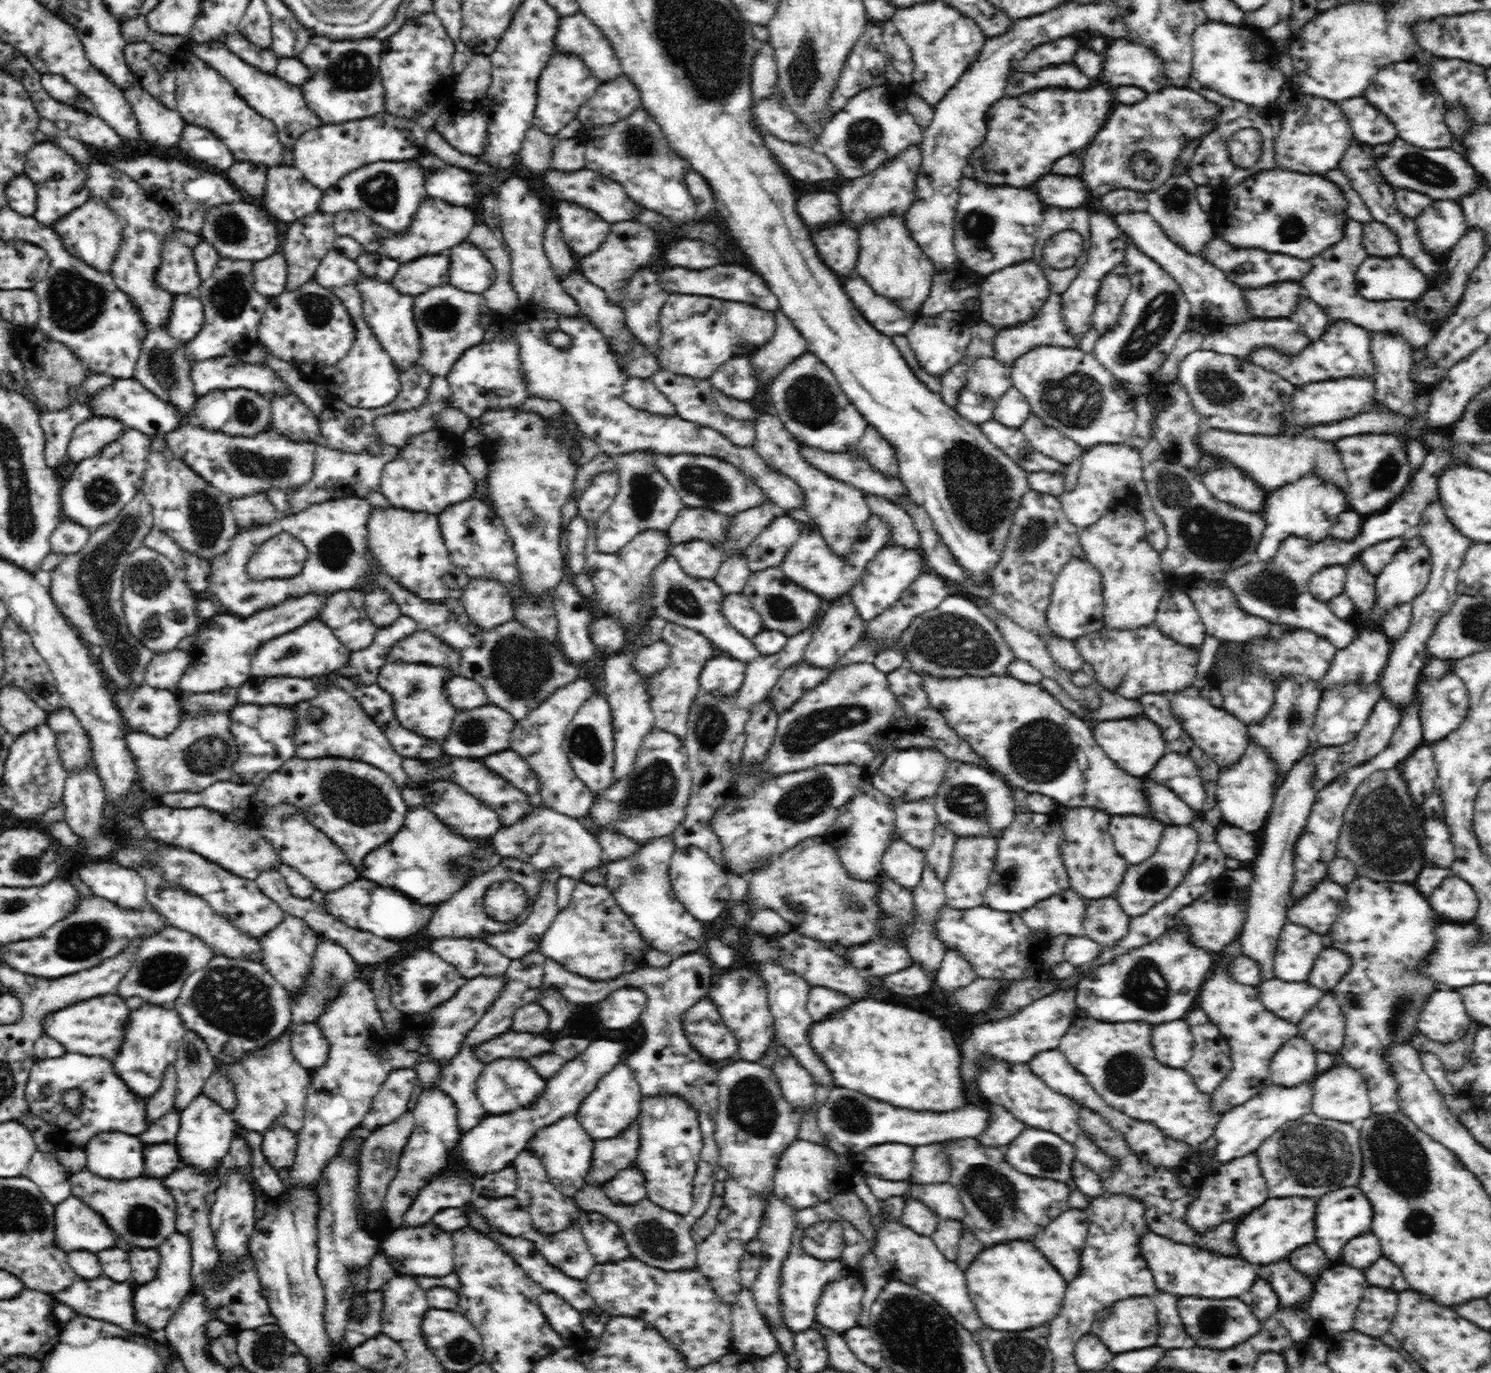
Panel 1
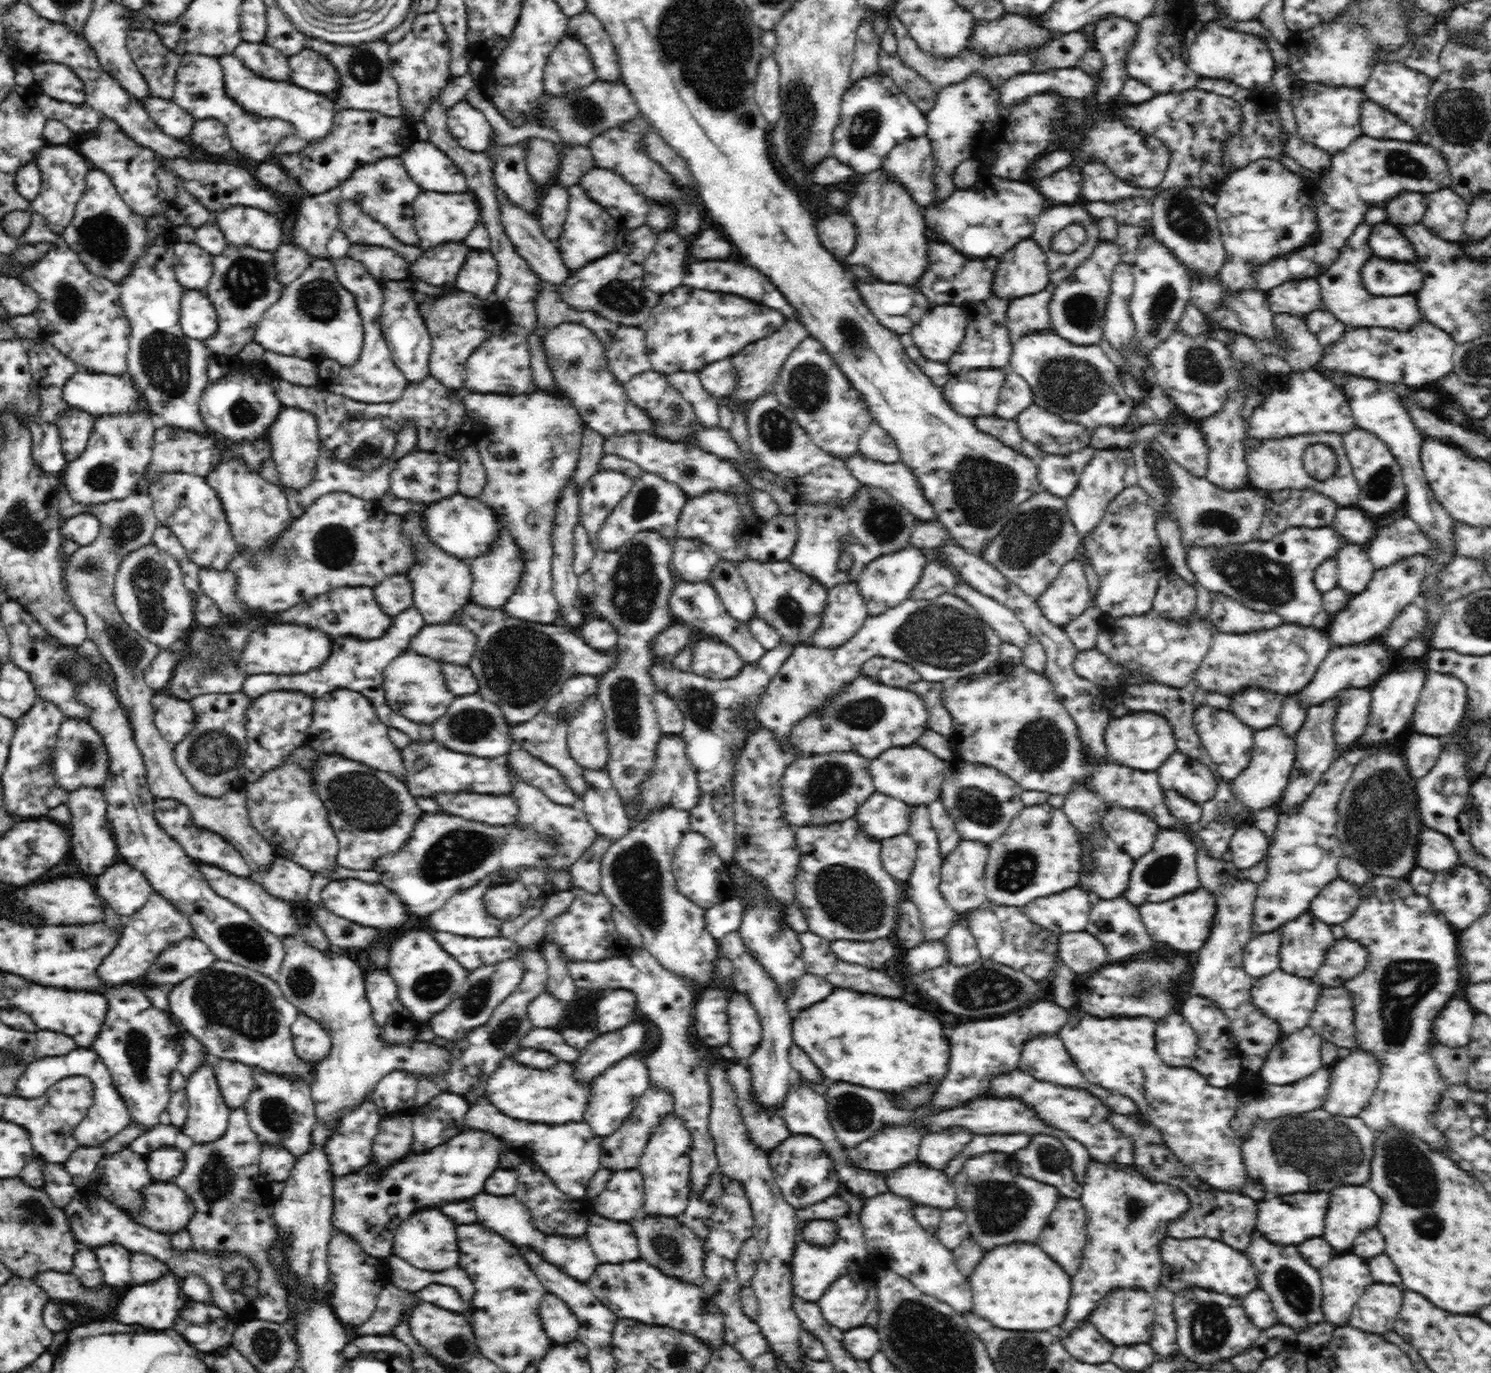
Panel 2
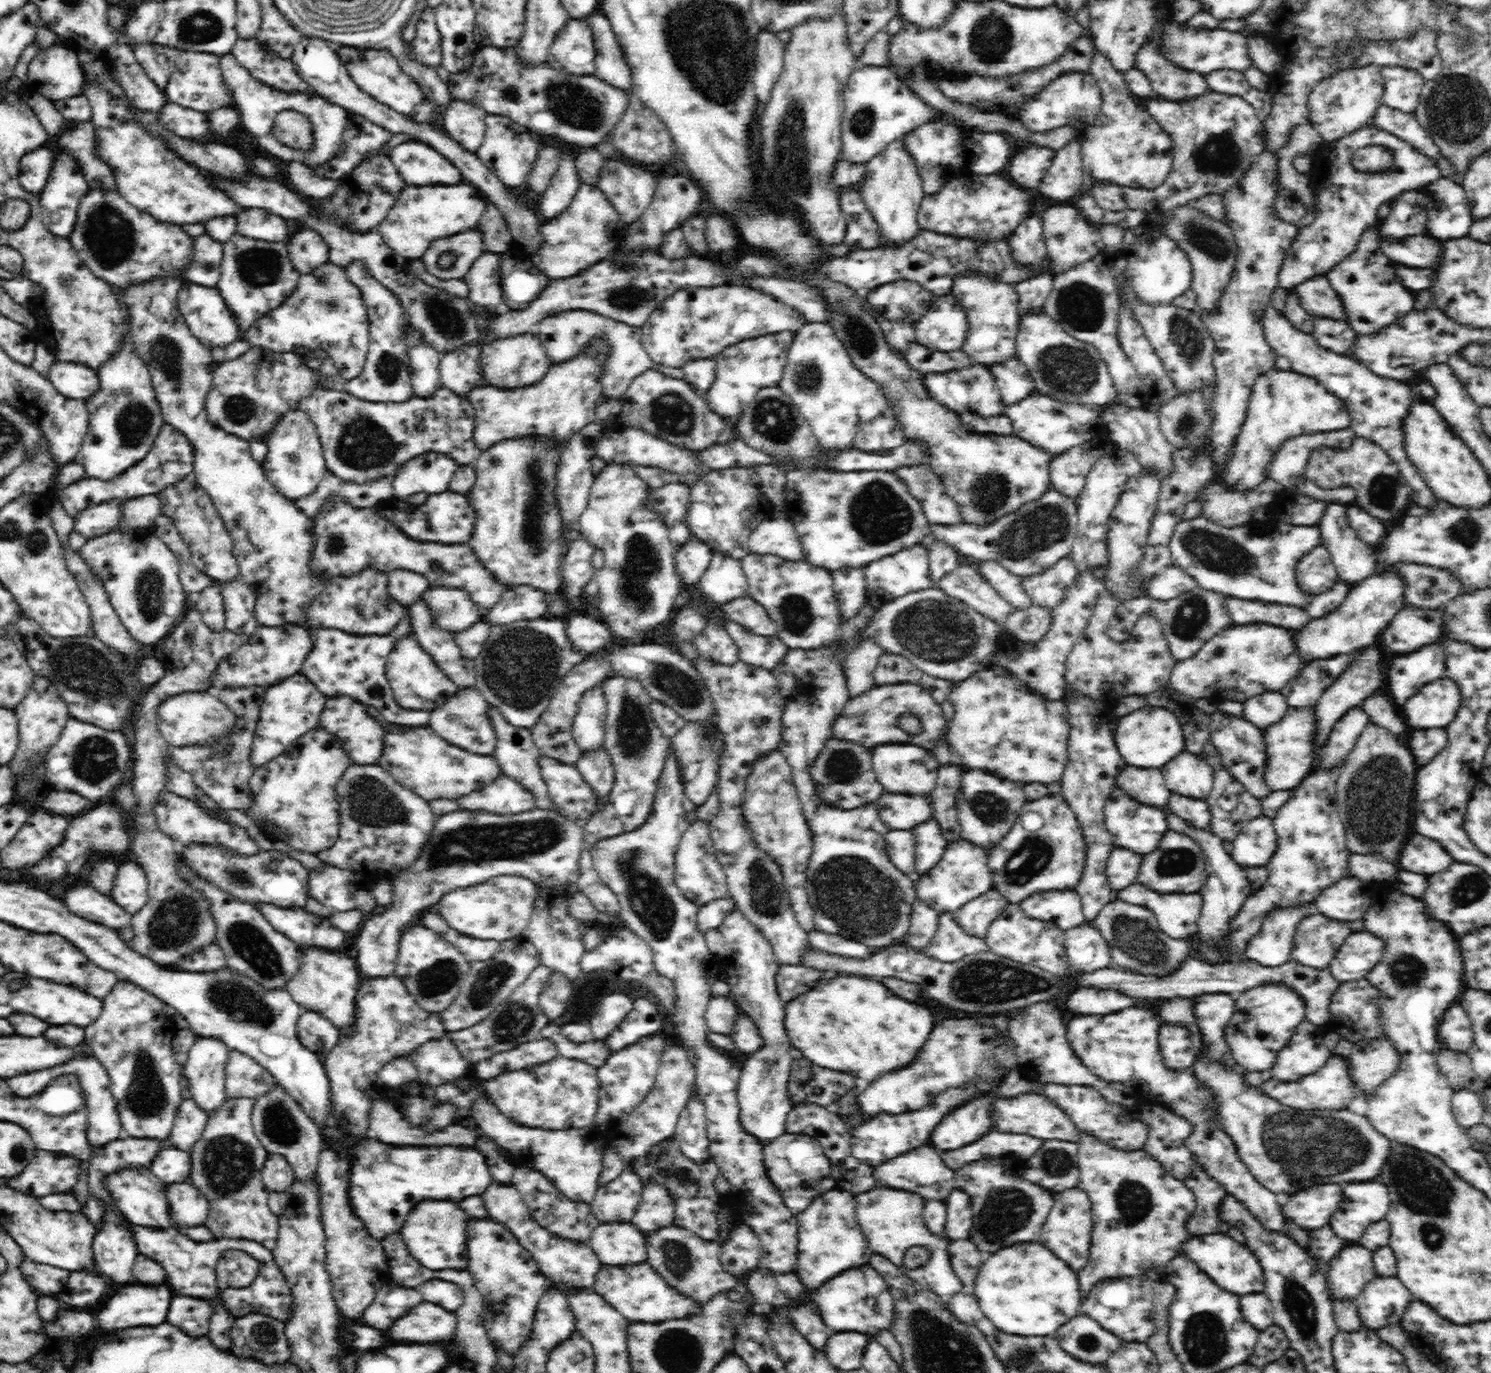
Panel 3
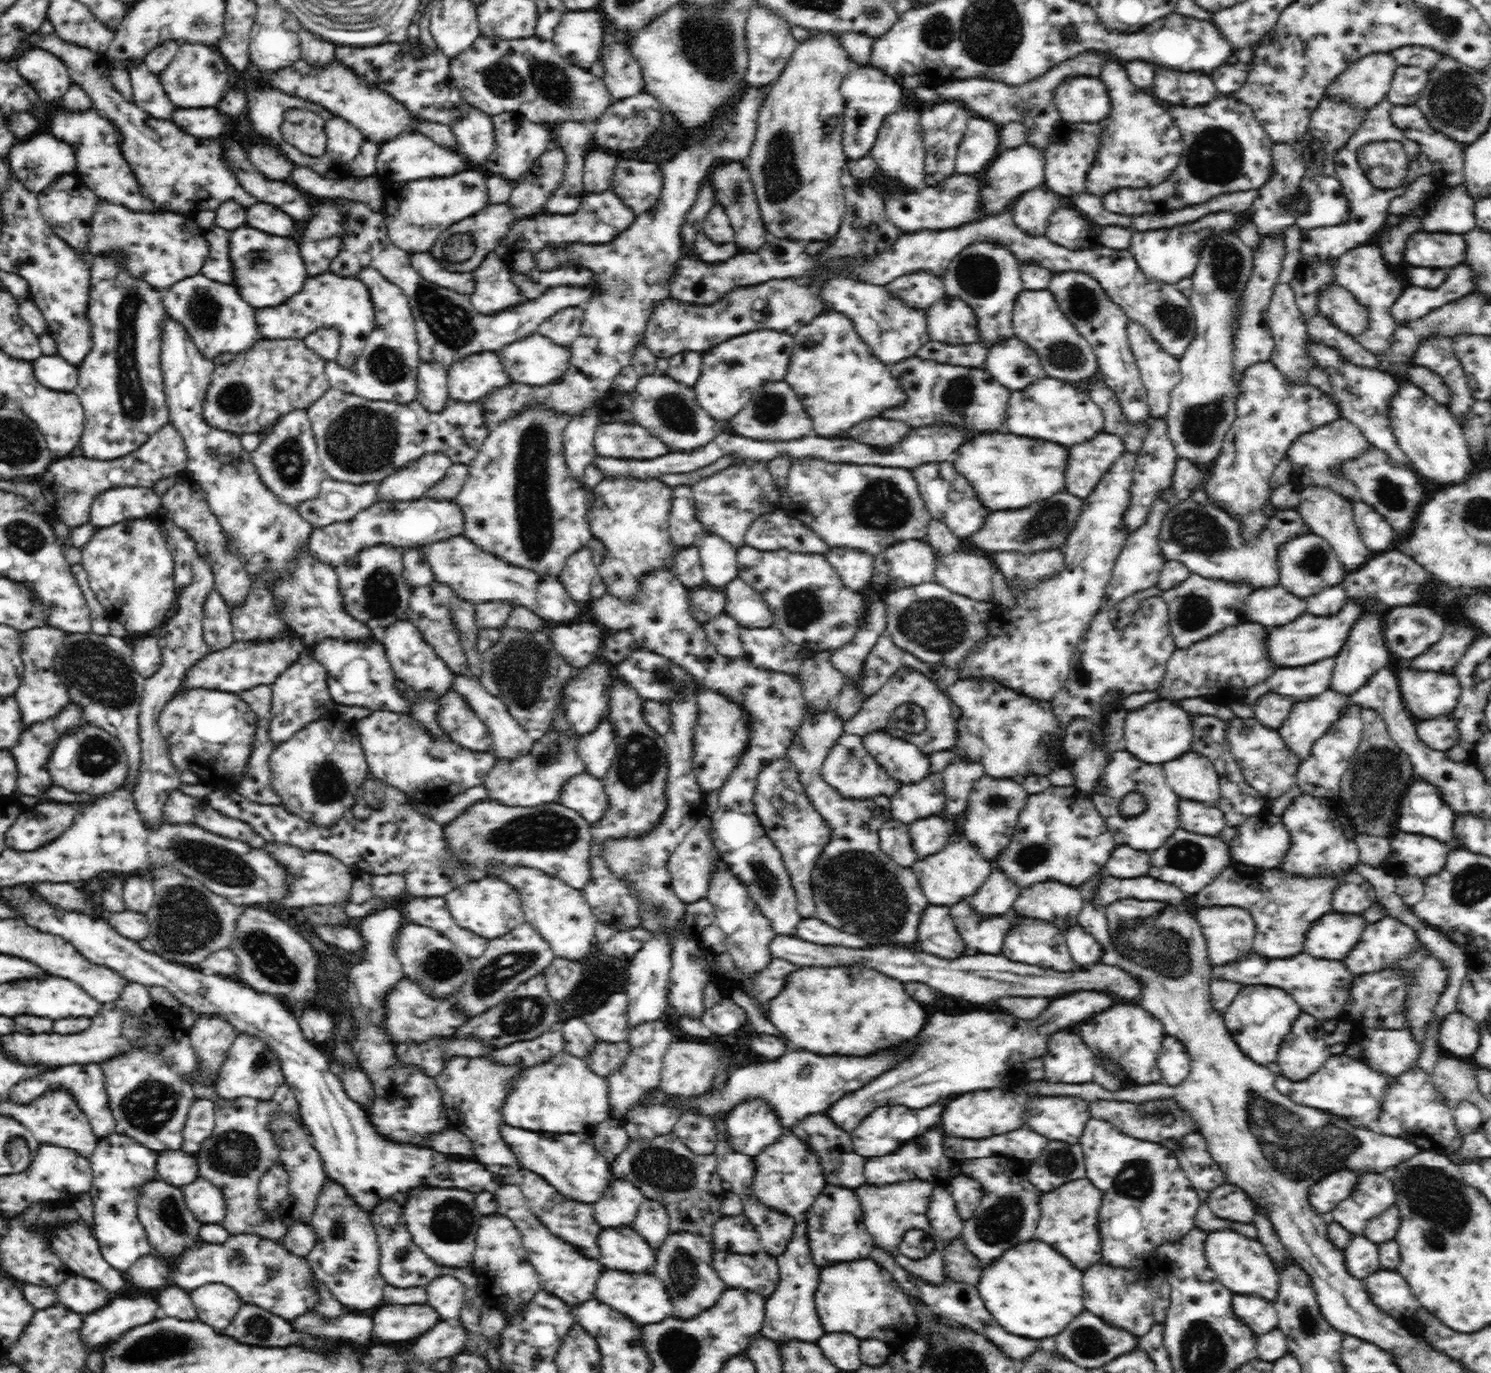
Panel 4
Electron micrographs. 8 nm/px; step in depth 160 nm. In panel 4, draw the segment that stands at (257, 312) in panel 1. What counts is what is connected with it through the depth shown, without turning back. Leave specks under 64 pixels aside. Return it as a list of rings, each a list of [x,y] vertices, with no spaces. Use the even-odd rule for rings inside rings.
[[[242,226],[228,234],[232,275],[240,297],[256,309],[278,306],[303,289],[309,277],[303,258],[300,257],[299,243],[290,237],[271,235],[256,227]]]

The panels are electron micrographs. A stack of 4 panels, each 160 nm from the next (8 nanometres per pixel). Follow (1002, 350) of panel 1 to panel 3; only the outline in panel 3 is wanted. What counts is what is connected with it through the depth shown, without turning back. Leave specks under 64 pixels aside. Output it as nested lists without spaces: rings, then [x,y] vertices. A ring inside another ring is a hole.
[[[1044,272],[1014,284],[1019,298],[1020,315],[1042,310],[1044,302],[1053,289],[1053,277],[1050,272]]]

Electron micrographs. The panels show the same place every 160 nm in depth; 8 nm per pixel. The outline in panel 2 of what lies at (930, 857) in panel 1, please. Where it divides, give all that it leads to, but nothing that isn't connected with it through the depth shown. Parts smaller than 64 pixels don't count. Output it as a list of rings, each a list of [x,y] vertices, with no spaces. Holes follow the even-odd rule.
[[[938,798],[938,800],[928,804],[928,810],[933,829],[937,834],[940,855],[946,858],[948,854],[952,854],[958,847],[961,837],[956,830],[954,820],[948,816],[946,809],[940,804],[941,802]]]

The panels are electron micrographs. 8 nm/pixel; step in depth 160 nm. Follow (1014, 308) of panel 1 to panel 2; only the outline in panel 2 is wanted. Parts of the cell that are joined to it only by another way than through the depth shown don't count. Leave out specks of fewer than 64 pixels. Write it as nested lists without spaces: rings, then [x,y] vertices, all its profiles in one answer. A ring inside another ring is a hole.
[[[1024,238],[1017,242],[999,258],[996,272],[994,272],[994,280],[992,280],[991,296],[1000,297],[1011,304],[1014,299],[1044,290],[1045,286],[1050,283],[1048,259],[1049,255],[1040,248],[1034,239]]]

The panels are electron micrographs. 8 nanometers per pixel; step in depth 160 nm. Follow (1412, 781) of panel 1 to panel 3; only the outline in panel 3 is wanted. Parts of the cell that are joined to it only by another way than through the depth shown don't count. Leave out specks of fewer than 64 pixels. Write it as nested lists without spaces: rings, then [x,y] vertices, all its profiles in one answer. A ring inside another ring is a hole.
[[[1443,728],[1411,729],[1406,747],[1415,758],[1416,766],[1428,764],[1447,744],[1447,734]]]

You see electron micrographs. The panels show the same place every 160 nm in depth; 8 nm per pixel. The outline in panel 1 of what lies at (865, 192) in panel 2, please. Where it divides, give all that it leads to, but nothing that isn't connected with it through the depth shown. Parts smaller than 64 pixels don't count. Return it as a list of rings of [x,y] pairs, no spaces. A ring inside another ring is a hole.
[[[888,214],[875,221],[866,221],[857,230],[859,234],[859,257],[854,270],[876,293],[895,302],[908,317],[917,320],[921,306],[929,297],[933,283],[932,261],[912,239],[902,214]]]

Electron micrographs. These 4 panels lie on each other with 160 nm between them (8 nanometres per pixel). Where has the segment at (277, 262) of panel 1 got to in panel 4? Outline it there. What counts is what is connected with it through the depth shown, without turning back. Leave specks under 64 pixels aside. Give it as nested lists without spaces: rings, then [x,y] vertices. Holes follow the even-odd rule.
[[[322,201],[299,241],[300,257],[310,277],[329,271],[332,260],[342,246],[340,222],[344,216],[334,201]]]

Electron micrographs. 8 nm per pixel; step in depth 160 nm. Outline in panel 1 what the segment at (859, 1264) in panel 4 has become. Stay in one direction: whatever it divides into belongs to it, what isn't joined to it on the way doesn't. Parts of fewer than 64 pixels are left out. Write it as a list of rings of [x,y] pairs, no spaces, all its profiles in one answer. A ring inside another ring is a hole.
[[[856,1275],[828,1283],[816,1304],[816,1322],[838,1334],[858,1327],[864,1292]]]

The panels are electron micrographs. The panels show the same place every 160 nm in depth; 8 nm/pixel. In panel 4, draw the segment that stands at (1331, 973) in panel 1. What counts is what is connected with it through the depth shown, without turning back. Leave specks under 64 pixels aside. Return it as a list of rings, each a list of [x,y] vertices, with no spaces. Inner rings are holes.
[[[1382,918],[1382,920],[1375,923],[1368,923],[1363,930],[1364,932],[1362,932],[1362,936],[1356,942],[1354,948],[1346,954],[1346,958],[1340,960],[1344,962],[1344,966],[1355,977],[1396,964],[1397,961],[1400,961],[1400,958],[1405,958],[1408,954],[1411,954],[1419,942],[1416,931],[1396,918]]]

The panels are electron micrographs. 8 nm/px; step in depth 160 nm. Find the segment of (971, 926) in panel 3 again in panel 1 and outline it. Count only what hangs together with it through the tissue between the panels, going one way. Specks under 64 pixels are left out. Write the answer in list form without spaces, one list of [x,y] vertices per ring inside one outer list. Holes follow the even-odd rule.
[[[945,951],[944,960],[936,977],[936,986],[946,998],[950,998],[956,991],[974,984],[978,977],[973,974],[970,963],[958,955],[958,951]]]

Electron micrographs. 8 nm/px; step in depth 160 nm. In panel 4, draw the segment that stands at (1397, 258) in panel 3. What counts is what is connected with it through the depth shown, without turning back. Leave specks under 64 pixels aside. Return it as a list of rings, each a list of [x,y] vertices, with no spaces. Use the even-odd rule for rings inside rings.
[[[1415,232],[1406,242],[1403,260],[1412,267],[1455,267],[1464,260],[1466,246],[1461,234]]]

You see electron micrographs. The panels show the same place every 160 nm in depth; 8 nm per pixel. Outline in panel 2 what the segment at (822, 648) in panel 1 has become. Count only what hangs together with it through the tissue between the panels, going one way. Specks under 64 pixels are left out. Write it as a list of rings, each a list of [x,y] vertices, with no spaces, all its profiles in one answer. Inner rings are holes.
[[[856,582],[837,584],[827,591],[823,622],[820,622],[820,627],[812,634],[812,638],[802,642],[802,646],[836,650],[844,646],[869,617]]]

